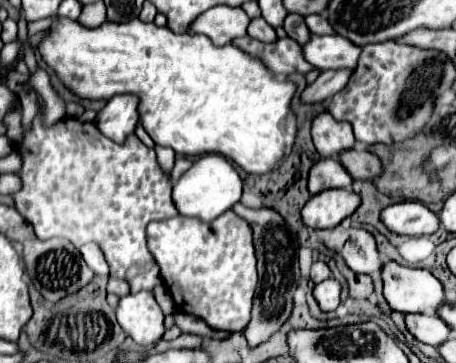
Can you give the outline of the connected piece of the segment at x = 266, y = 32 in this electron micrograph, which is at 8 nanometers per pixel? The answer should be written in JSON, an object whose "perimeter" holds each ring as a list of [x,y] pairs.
{"perimeter":[[[263,17],[253,19],[253,21],[249,23],[247,33],[249,33],[253,39],[259,39],[259,41],[263,41],[263,43],[273,43],[273,41],[277,41],[275,29],[273,29],[267,21],[263,21]]]}

